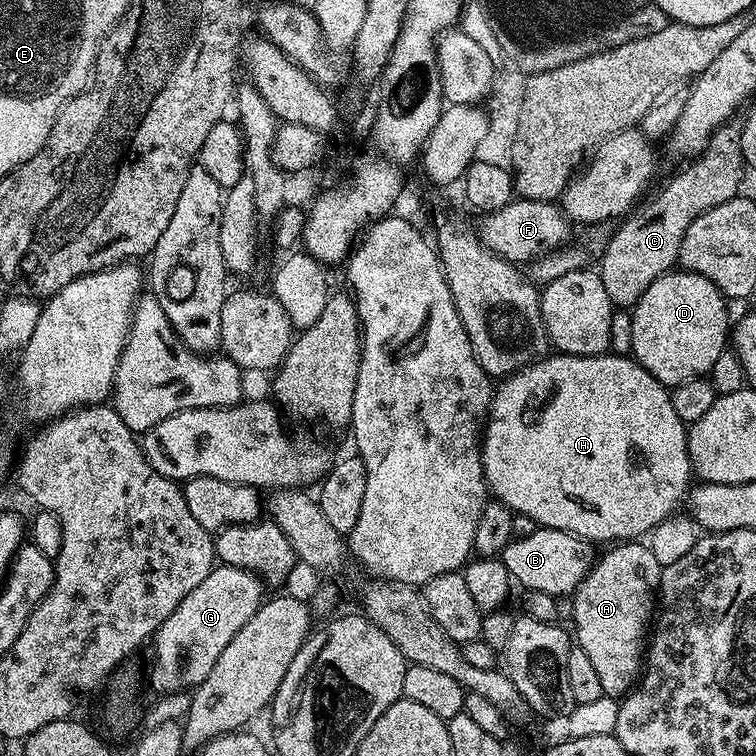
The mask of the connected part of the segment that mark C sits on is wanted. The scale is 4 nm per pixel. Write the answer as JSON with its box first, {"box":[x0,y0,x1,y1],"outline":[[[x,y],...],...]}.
{"box":[598,122,746,309],"outline":[[[729,122],[716,129],[708,137],[707,148],[699,156],[689,159],[685,163],[688,165],[681,172],[674,173],[665,182],[664,189],[653,200],[646,201],[647,199],[645,199],[635,211],[625,215],[619,221],[620,229],[609,238],[608,245],[604,248],[604,257],[601,258],[600,265],[598,265],[602,286],[606,286],[606,294],[617,309],[631,309],[640,301],[642,294],[650,286],[650,282],[654,282],[666,272],[673,271],[674,265],[680,257],[682,238],[686,234],[690,222],[694,222],[694,218],[698,218],[698,214],[702,214],[722,202],[730,202],[734,197],[741,195],[740,184],[746,165],[743,160],[742,146],[739,145],[740,127],[739,123]]]}

